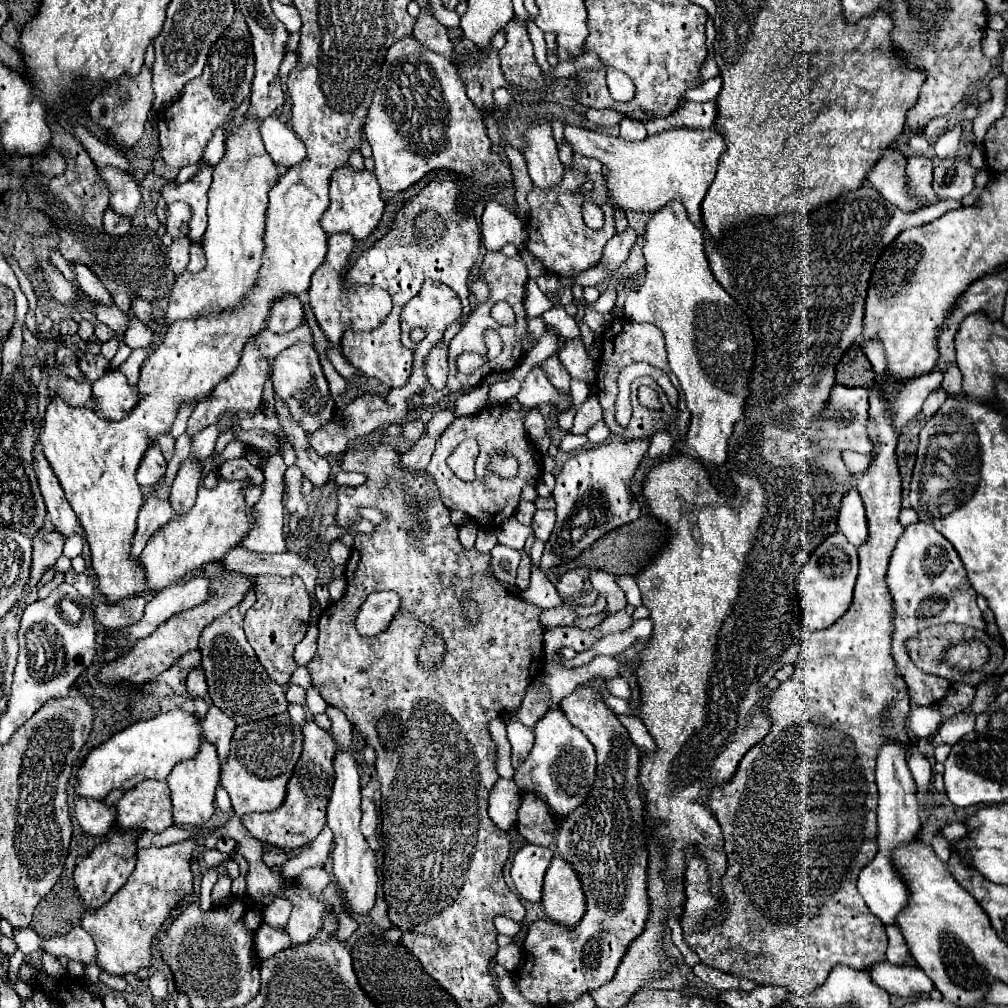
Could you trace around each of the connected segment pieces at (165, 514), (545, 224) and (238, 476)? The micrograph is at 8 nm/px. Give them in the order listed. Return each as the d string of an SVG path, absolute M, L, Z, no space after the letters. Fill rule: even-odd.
M152 490L138 514L138 528L136 528L136 534L132 540L132 554L130 554L132 560L138 560L144 546L148 544L148 540L160 528L164 528L172 520L172 516L174 516L174 512L172 512L172 506L168 504L168 500L158 500Z
M574 156L572 168L566 170L564 174L564 186L560 188L550 188L550 190L540 190L534 188L528 194L528 204L530 204L530 218L528 218L528 252L542 262L546 272L556 274L560 278L572 278L576 272L582 272L594 264L598 264L602 250L606 242L616 234L614 228L614 212L604 204L604 178L602 178L602 168L600 162L588 160L584 156ZM592 180L594 188L588 192L588 200L598 204L606 216L604 228L592 230L586 226L582 218L582 204L586 202L586 196L578 196L576 190L586 182Z
M234 458L234 460L226 460L220 466L220 474L226 480L240 480L246 482L248 486L258 486L258 480L264 480L262 470L252 466L248 460L244 458Z

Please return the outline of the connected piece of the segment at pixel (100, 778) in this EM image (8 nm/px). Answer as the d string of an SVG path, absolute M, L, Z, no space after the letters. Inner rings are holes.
M172 710L152 720L140 720L116 732L100 746L92 748L76 770L76 798L104 800L110 790L130 790L142 780L166 780L176 762L192 758L200 748L200 724L194 714Z

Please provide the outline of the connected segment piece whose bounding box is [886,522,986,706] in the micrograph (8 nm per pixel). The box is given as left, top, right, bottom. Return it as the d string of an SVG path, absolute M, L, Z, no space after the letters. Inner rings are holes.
M916 522L906 526L904 534L900 536L892 552L886 582L894 600L894 614L896 614L894 616L896 632L892 642L892 656L896 660L896 666L904 676L910 696L920 706L936 704L948 692L950 682L918 670L906 652L906 642L920 630L946 622L956 622L964 626L974 626L978 630L986 630L986 622L976 604L976 592L968 582L966 568L954 546L948 544L948 540L940 532L936 532L936 528L928 522Z

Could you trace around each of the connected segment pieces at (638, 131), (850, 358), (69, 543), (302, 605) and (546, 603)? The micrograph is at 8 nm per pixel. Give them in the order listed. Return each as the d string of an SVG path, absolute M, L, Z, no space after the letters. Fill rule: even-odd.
M622 118L620 120L620 136L624 140L634 142L634 140L644 140L648 136L648 132L646 132L646 128L644 128L642 122L632 120L632 118Z
M850 346L836 366L836 382L844 386L870 388L874 384L874 370L860 346Z
M82 534L70 536L70 538L66 538L66 544L64 544L64 556L74 558L82 552L82 548L84 548L84 536Z
M258 576L256 578L256 602L244 616L244 630L250 646L254 648L260 664L266 668L270 680L286 686L292 672L298 668L294 660L296 644L306 636L310 622L310 598L306 594L300 576Z
M532 564L530 586L526 590L522 590L518 596L526 602L532 602L532 604L540 606L540 608L554 608L556 604L560 604L556 588L546 578L546 572L542 572L536 564Z

